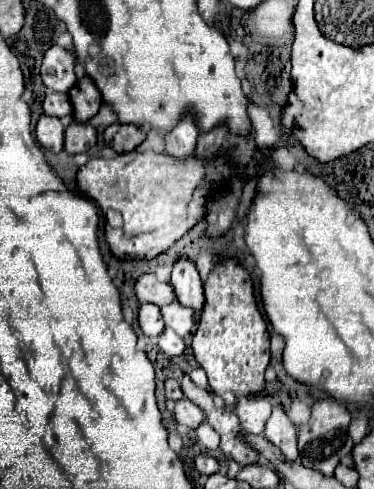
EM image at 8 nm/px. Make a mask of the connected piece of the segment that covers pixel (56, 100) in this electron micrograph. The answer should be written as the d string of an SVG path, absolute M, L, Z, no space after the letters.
M47 92L45 100L43 100L43 114L49 114L49 116L67 116L71 114L71 102L69 102L69 96L67 94L59 94L59 92Z

